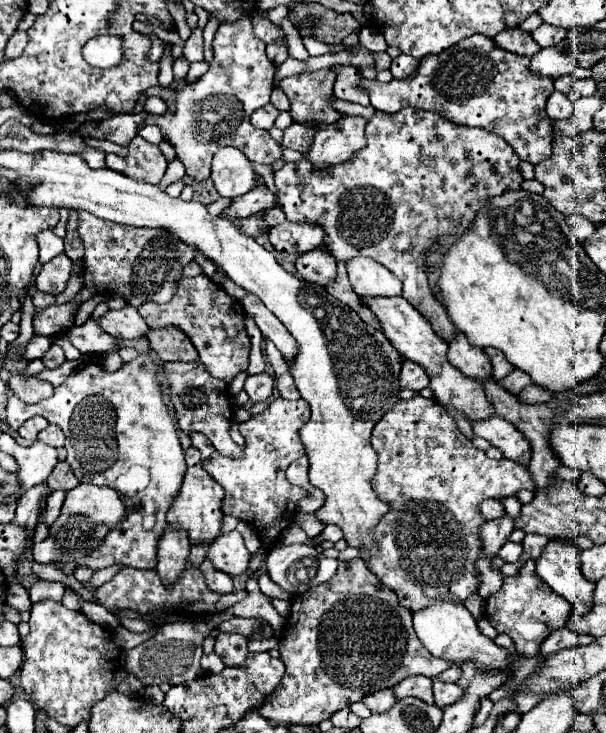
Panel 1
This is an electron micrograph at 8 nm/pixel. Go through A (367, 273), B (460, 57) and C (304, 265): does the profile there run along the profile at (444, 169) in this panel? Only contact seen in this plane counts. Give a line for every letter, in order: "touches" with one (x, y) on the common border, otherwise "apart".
A: touches (383, 265)
B: touches (458, 124)
C: touches (332, 255)

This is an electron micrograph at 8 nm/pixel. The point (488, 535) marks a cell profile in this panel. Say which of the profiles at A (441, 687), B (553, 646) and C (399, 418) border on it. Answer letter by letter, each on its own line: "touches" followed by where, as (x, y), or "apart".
A: apart
B: apart
C: touches (480, 537)

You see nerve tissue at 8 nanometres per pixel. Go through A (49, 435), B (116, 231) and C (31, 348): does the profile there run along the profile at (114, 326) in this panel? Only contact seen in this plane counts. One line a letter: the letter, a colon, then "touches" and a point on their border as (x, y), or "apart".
A: apart
B: touches (132, 305)
C: apart

